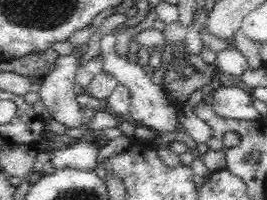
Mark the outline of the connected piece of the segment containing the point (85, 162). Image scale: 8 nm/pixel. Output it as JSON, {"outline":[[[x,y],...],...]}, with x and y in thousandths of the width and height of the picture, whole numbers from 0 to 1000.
{"outline":[[[285,700],[225,750],[202,750],[187,780],[187,815],[202,850],[247,830],[348,845],[360,830],[356,800],[371,745],[360,710]]]}

